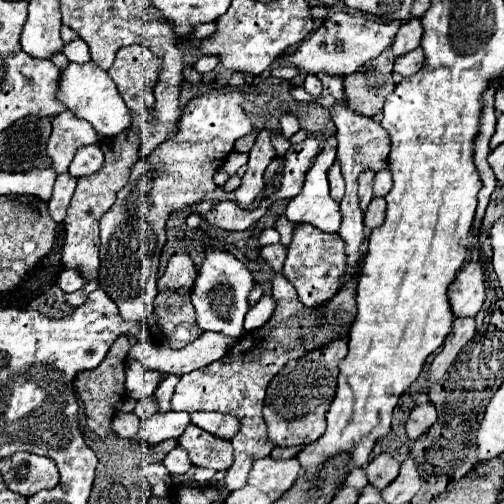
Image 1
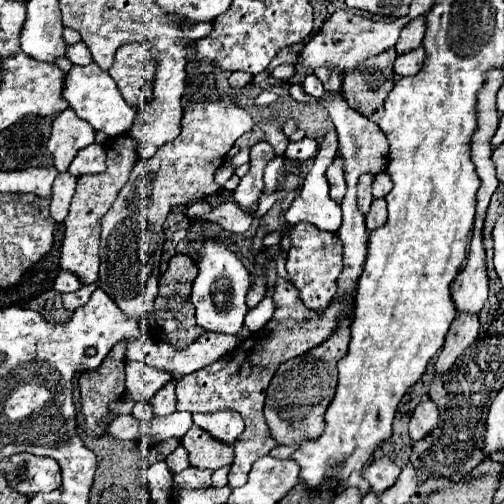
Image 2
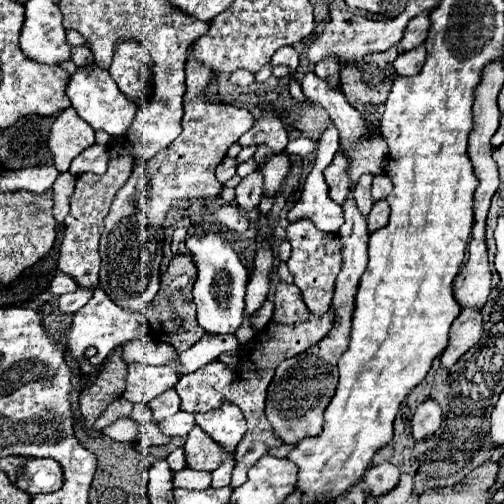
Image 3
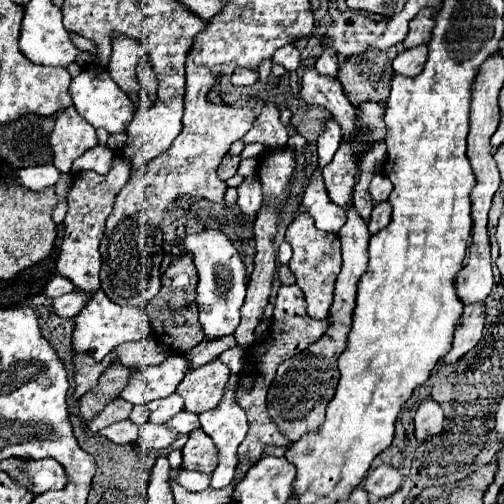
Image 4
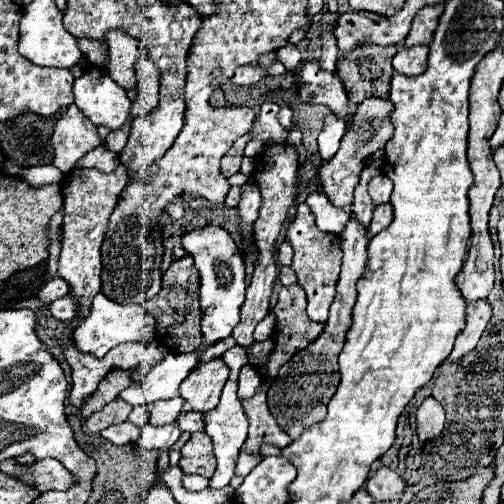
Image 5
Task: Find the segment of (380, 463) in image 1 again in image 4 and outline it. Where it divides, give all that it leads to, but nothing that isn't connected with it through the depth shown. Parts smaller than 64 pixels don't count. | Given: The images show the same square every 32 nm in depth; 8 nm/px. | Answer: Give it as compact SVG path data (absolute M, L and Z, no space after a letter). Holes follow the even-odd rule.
M382 464L370 470L364 478L364 490L370 492L374 500L390 496L392 492L396 492L396 488L400 488L400 484L402 484L402 476L390 464Z

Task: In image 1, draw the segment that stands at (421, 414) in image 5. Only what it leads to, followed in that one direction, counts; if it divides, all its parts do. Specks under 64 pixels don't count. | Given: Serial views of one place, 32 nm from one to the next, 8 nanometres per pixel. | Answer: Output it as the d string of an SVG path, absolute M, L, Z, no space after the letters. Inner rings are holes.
M420 402L416 408L410 412L410 418L406 422L406 434L410 440L416 440L422 432L426 432L434 422L438 414L436 408L430 402Z

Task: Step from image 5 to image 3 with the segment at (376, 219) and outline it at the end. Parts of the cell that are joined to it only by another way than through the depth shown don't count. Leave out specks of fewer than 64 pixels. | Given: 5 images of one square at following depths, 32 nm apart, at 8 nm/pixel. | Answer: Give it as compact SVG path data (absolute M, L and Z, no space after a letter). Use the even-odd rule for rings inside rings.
M378 200L378 202L374 202L374 206L372 206L372 210L370 210L370 214L368 214L368 230L370 232L374 232L374 230L378 230L378 228L382 228L382 226L386 226L388 224L388 202L386 200Z

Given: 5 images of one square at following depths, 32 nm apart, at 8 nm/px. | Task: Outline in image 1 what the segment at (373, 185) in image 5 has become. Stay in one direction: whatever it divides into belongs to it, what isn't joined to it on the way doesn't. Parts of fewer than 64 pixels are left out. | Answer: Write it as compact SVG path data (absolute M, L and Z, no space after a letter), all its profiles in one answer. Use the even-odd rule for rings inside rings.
M386 166L386 168L378 170L376 176L374 176L374 196L386 196L386 192L390 192L392 184L394 184L394 182L392 182L392 172L390 172L390 168Z

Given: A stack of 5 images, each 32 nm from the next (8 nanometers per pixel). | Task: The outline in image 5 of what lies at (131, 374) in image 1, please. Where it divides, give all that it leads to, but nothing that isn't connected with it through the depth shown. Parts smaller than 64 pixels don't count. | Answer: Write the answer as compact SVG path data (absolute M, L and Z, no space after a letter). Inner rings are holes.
M168 354L160 364L152 366L144 382L132 382L120 392L120 398L128 404L148 404L154 400L164 400L178 396L180 382L196 368L196 356L190 354Z

